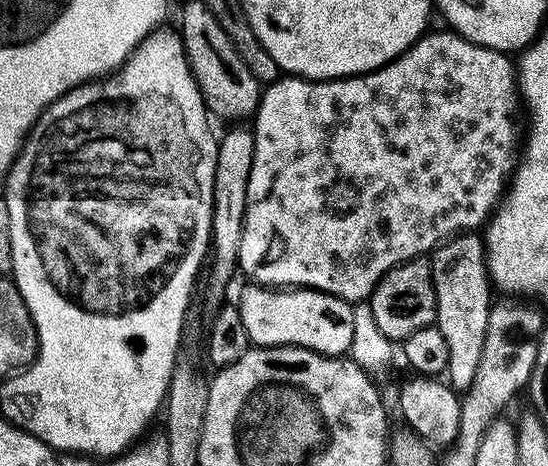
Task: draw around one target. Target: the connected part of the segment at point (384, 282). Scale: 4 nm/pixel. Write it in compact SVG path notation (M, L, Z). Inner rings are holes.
M420 257L390 267L381 281L377 281L369 304L377 329L392 341L402 341L409 337L409 333L432 326L437 313L437 297L433 289L430 262Z

